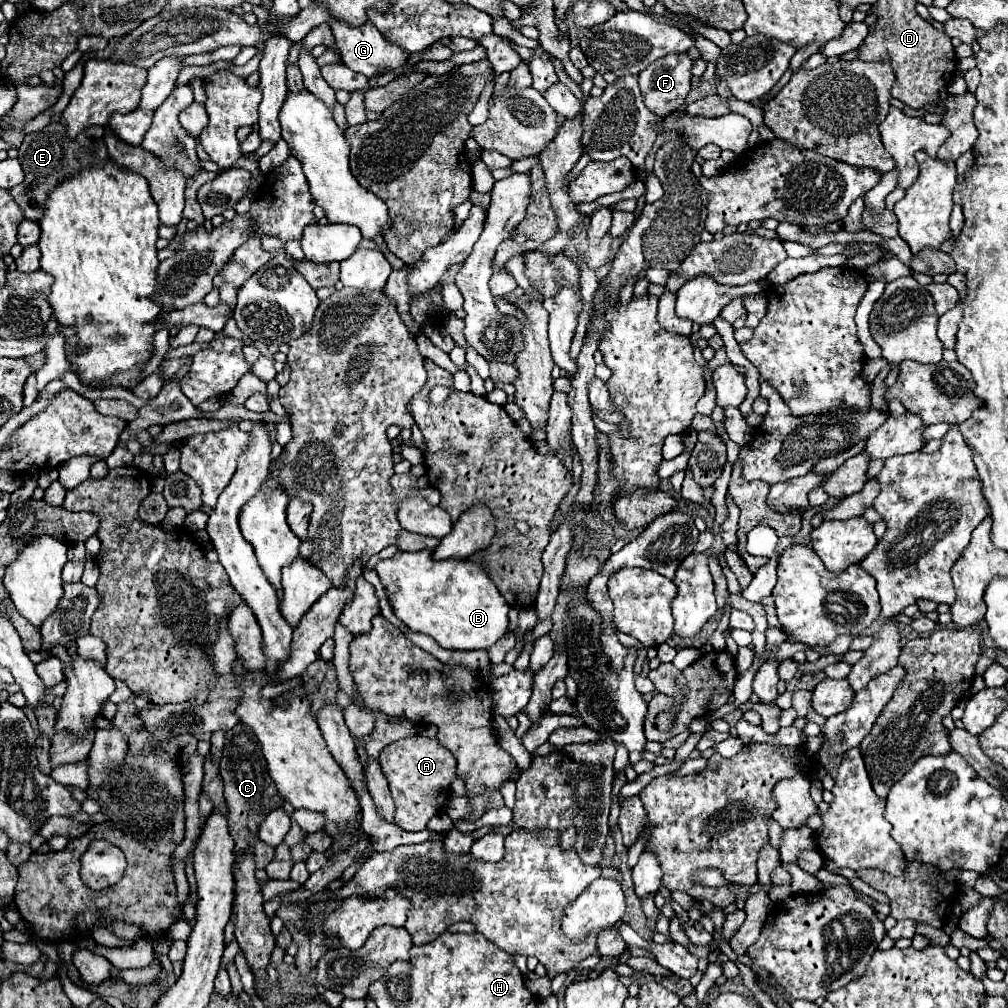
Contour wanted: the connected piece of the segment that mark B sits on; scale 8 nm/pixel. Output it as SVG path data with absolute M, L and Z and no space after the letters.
M398 551L394 557L378 561L376 573L386 587L396 617L402 619L410 631L432 637L444 649L458 649L458 651L488 649L508 631L510 607L506 599L502 599L502 595L498 593L494 581L490 581L486 569L482 569L480 565L474 565L466 559L434 561L430 551L416 551L416 553Z

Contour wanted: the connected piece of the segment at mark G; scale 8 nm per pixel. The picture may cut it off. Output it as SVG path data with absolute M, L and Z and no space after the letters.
M332 19L330 27L332 27L332 35L336 39L336 47L340 49L342 61L346 63L346 67L350 67L356 73L366 75L368 79L372 79L376 75L382 75L382 73L398 71L408 63L410 53L404 51L402 47L386 41L386 37L370 21L366 25L362 25L362 27L348 27L346 23Z

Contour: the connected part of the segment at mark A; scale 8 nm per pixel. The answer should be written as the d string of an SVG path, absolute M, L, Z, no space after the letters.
M422 735L398 739L380 751L382 773L388 779L392 799L396 803L394 823L404 831L422 831L428 821L442 813L448 797L450 785L456 779L456 759L440 745L438 739L428 739Z

